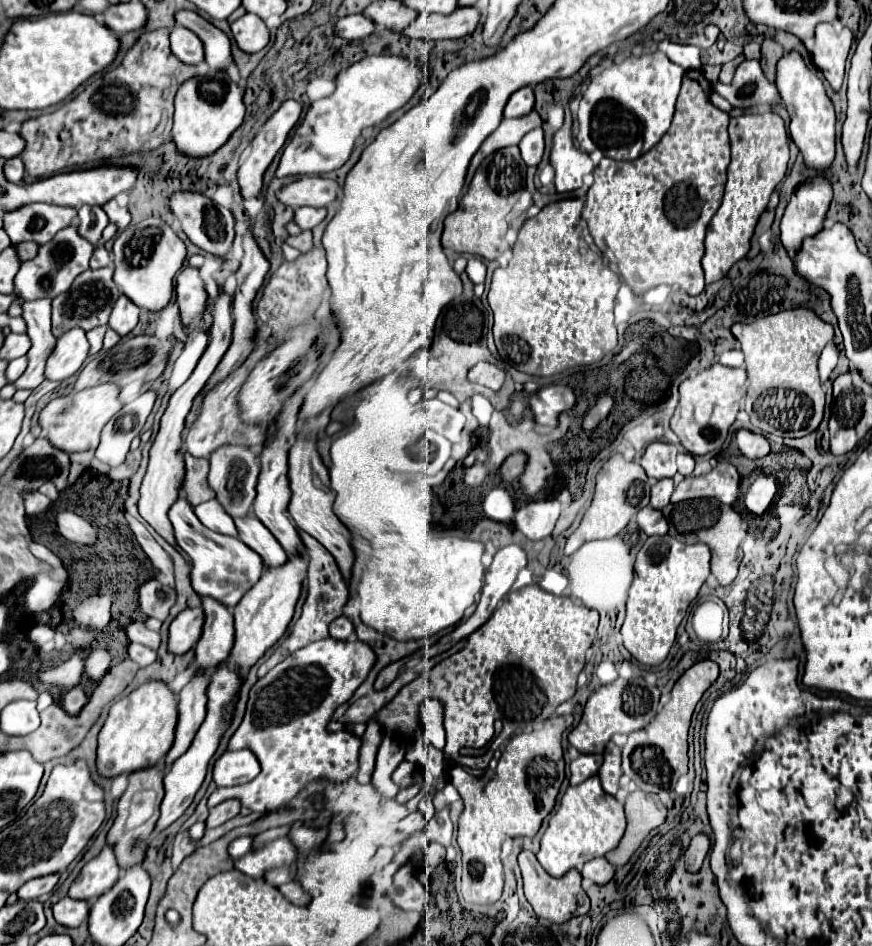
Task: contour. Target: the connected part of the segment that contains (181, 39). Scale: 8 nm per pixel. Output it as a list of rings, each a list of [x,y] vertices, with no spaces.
[[[172,27],[170,33],[170,49],[182,63],[200,63],[204,61],[204,45],[202,41],[188,31],[186,27]]]

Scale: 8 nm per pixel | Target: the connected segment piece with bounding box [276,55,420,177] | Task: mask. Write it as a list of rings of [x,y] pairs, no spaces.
[[[376,55],[366,57],[336,75],[336,89],[332,95],[312,101],[294,137],[286,145],[276,175],[320,175],[342,167],[356,139],[366,127],[384,121],[390,113],[404,107],[420,87],[420,63],[404,57]]]

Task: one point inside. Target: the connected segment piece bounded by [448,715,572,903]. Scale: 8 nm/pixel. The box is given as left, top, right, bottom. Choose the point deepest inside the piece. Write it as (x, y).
(499, 806)

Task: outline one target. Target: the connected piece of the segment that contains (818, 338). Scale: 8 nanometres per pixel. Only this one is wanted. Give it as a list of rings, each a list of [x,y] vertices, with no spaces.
[[[790,309],[748,325],[736,323],[732,325],[732,333],[746,357],[746,411],[752,425],[780,437],[804,437],[812,433],[820,425],[826,405],[816,363],[826,343],[834,339],[834,327],[810,309]]]

